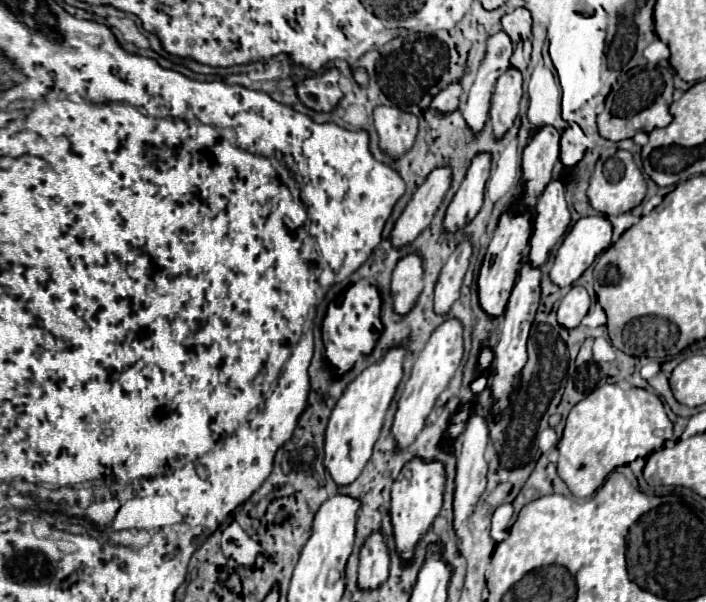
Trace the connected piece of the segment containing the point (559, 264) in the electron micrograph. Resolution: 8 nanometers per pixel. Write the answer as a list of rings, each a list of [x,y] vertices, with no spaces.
[[[580,218],[556,250],[550,280],[558,286],[570,286],[572,282],[576,282],[584,274],[584,270],[592,266],[594,258],[610,246],[610,238],[612,224],[608,222],[608,218]]]

